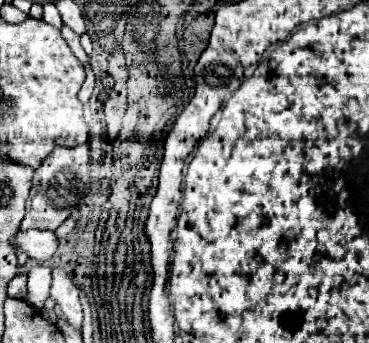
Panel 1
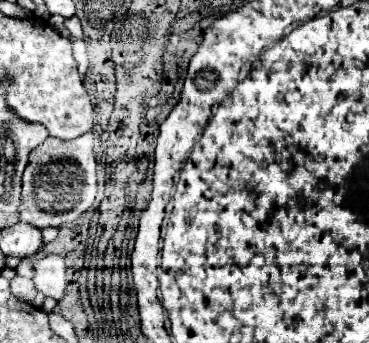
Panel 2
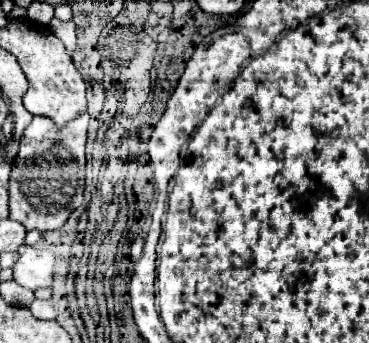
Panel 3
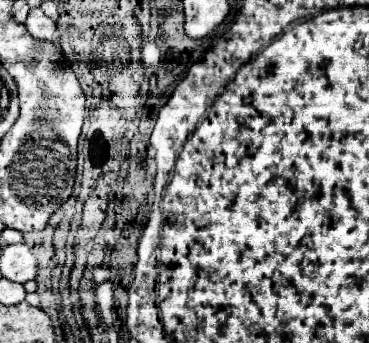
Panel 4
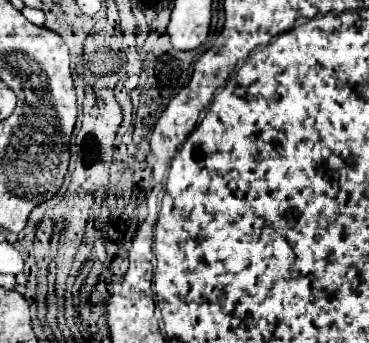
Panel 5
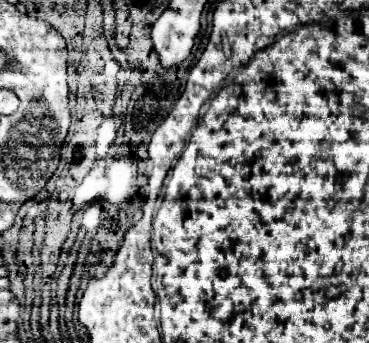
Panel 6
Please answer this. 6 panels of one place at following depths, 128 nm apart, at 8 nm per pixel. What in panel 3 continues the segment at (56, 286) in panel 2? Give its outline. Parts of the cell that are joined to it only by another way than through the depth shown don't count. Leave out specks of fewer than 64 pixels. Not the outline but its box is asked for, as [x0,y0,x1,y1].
[14,246,56,292]

